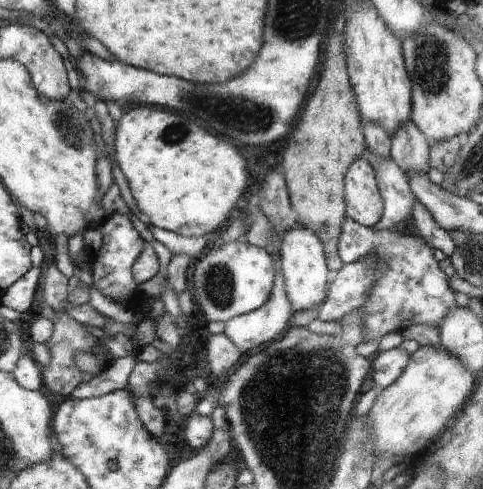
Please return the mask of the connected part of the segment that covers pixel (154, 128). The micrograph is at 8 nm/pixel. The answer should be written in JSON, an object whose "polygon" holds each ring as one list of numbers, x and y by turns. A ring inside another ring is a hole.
{"polygon":[[135,105,131,107,125,107,122,114,122,118,115,123,115,158,117,159,118,166,121,168,128,186,133,194,138,208,141,212,146,214,150,218,150,222,161,229,175,232,179,235,187,237,202,237,204,234,210,234,216,230,222,229,230,220,231,216,235,213,237,207,241,204,247,186,248,171,246,170,246,159,236,147,234,147,230,140,226,137,218,136,211,130,206,130,200,125,196,126,194,122,186,120,184,116,180,114,174,114,174,112,166,112,159,107,151,107,150,105]]}

